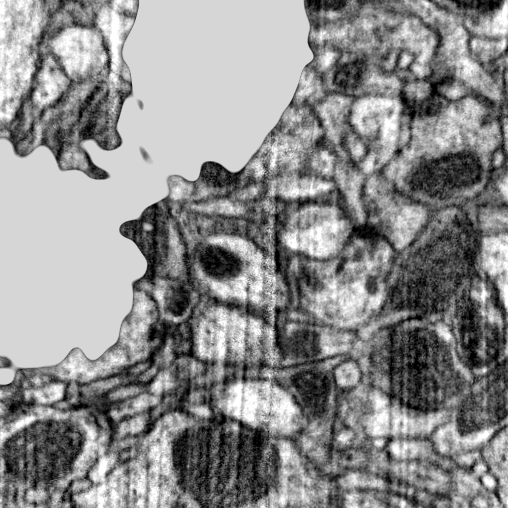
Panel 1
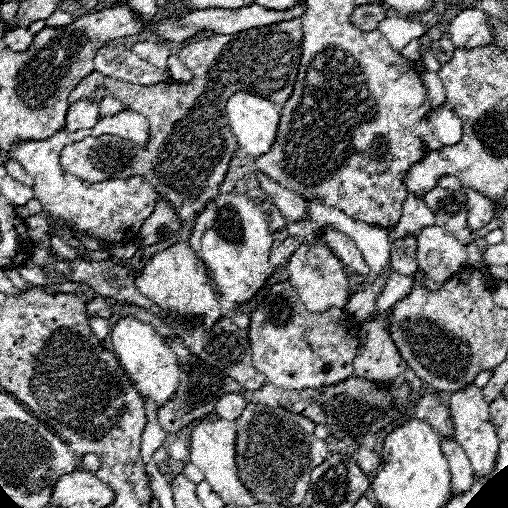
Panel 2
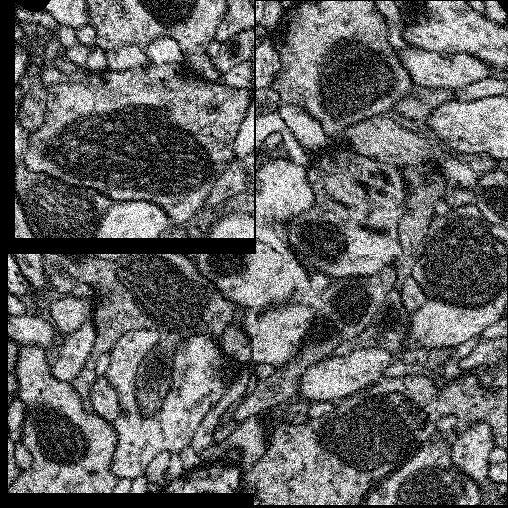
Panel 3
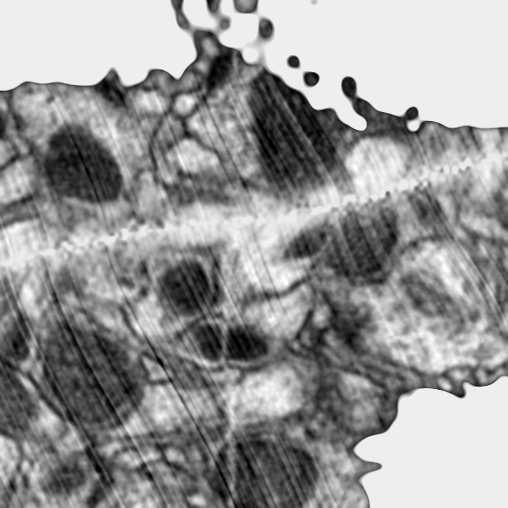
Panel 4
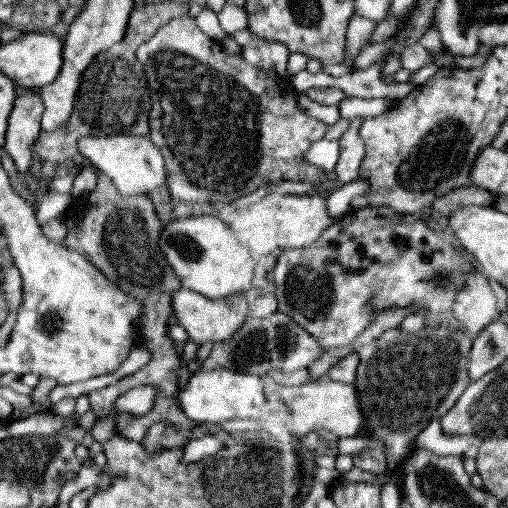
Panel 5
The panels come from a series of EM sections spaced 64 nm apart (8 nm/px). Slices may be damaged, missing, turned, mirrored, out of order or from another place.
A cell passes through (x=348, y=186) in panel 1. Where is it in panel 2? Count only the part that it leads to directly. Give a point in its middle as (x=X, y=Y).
(x=360, y=307)

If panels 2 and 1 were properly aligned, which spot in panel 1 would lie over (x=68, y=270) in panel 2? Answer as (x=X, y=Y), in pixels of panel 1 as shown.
(x=143, y=401)

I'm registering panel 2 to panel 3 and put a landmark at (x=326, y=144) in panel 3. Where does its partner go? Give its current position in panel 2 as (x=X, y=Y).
(x=364, y=320)

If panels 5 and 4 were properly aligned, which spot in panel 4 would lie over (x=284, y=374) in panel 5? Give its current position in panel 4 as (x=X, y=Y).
(x=217, y=371)

